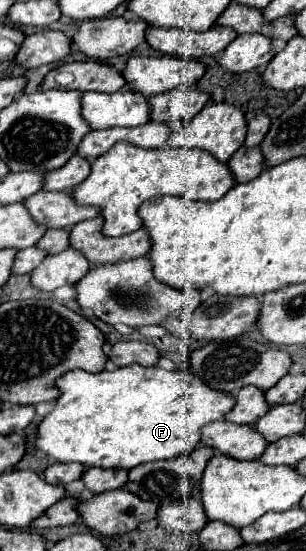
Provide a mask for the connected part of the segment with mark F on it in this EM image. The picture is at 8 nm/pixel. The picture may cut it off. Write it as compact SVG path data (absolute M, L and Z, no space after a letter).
M125 366L113 372L83 372L71 370L57 378L57 388L63 392L57 406L39 424L37 448L43 450L51 462L79 462L87 468L135 468L153 460L167 460L179 454L191 454L199 440L201 428L209 422L223 420L235 406L235 398L221 390L213 390L191 370L163 370L159 366Z

